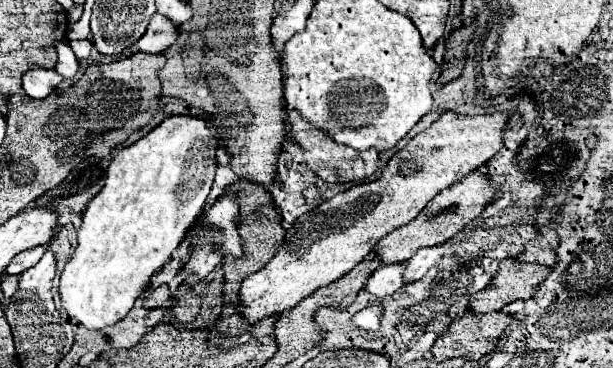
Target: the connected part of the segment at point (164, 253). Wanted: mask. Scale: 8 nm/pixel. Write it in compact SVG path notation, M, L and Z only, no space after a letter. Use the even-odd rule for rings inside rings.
M169 115L145 137L129 147L119 149L109 167L103 189L89 201L79 229L75 255L61 273L61 299L69 317L87 329L105 329L115 325L131 311L151 275L159 271L185 237L185 229L199 217L215 177L217 139L211 135L205 119L193 115Z

